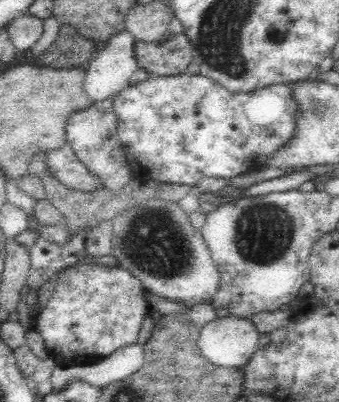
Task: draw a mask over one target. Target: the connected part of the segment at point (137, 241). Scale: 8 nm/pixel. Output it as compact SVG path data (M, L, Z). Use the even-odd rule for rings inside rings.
M147 198L117 213L110 220L109 255L116 258L120 267L140 279L146 291L181 306L212 304L220 290L220 271L212 260L201 228L194 227L178 201Z

